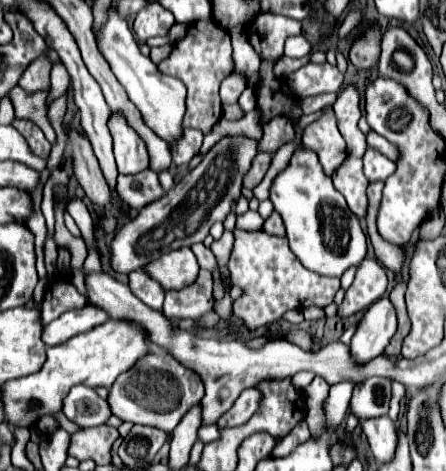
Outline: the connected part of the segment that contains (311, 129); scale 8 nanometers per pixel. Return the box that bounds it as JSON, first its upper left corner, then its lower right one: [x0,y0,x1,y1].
[302,107,348,175]

